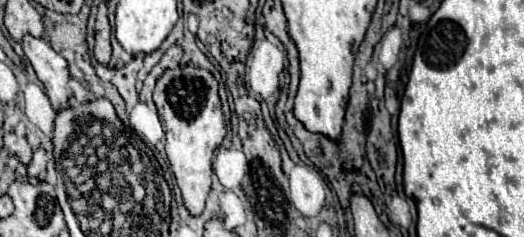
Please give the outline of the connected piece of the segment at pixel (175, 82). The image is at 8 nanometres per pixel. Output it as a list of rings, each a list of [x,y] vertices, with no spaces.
[[[192,63],[166,69],[154,87],[154,103],[166,133],[166,155],[176,175],[184,205],[192,215],[200,215],[212,183],[212,155],[226,135],[222,103],[218,97],[218,81],[208,69]]]

